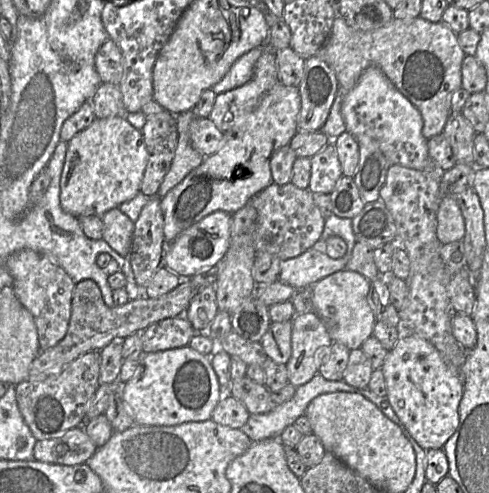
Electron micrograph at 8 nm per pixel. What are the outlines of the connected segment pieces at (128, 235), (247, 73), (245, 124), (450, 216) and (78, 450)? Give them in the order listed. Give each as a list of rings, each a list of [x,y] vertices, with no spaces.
[[[113,208],[102,216],[103,237],[109,246],[123,257],[128,257],[132,245],[135,223],[122,213],[119,208]]]
[[[268,45],[256,47],[238,58],[227,74],[213,86],[214,93],[218,95],[246,84],[254,74],[257,60],[268,48]]]
[[[279,82],[262,97],[253,112],[245,119],[238,119],[233,127],[224,133],[223,142],[217,152],[206,157],[197,168],[161,198],[165,245],[173,242],[183,231],[215,211],[224,211],[232,215],[244,207],[252,197],[269,186],[273,182],[270,169],[271,158],[280,148],[289,145],[298,132],[299,113],[299,88],[286,86]]]
[[[443,196],[437,213],[437,237],[443,244],[461,241],[465,235],[465,221],[457,201]]]
[[[79,426],[56,438],[37,440],[33,449],[34,460],[74,466],[86,463],[98,447]]]

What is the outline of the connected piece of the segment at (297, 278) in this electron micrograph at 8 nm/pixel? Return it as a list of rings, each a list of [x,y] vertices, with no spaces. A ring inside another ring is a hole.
[[[312,247],[295,258],[281,261],[278,279],[295,290],[309,289],[317,281],[346,269],[351,256],[348,251],[353,251],[353,248],[347,248],[342,258],[333,259]]]

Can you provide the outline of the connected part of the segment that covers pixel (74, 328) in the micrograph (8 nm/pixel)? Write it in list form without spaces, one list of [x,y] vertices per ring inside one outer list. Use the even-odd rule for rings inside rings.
[[[86,279],[78,282],[73,290],[71,317],[66,335],[54,347],[40,351],[30,365],[28,380],[39,382],[51,375],[58,375],[78,357],[90,351],[101,351],[114,338],[125,339],[134,333],[142,333],[153,323],[185,315],[196,293],[197,289],[191,281],[182,279],[175,289],[160,297],[142,296],[129,300],[121,306],[108,307],[98,285],[93,280]]]

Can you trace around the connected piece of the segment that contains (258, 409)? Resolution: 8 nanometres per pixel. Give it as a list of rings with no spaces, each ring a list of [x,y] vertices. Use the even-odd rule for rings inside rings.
[[[247,376],[231,382],[228,393],[239,400],[250,414],[267,413],[277,406],[268,388]]]

